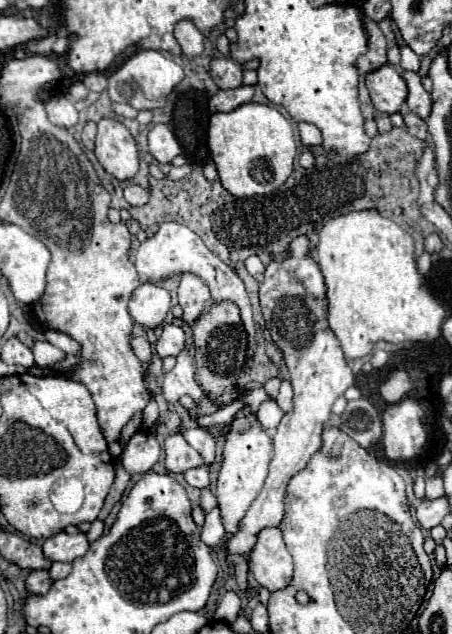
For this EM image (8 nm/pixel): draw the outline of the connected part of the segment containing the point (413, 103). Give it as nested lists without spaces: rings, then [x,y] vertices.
[[[402,72],[402,76],[408,82],[408,98],[406,98],[408,108],[414,114],[418,114],[422,120],[426,120],[430,116],[430,110],[432,110],[430,94],[422,88],[420,76],[416,72]]]

